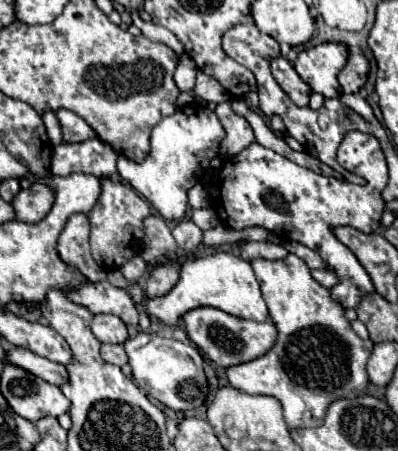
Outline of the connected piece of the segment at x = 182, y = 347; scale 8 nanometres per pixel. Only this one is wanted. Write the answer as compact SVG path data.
M140 331L136 337L124 343L124 349L128 353L128 365L132 367L134 383L148 397L164 403L174 411L198 409L204 403L208 395L208 383L202 367L204 359L194 345L186 345L176 339L164 339L156 333Z

